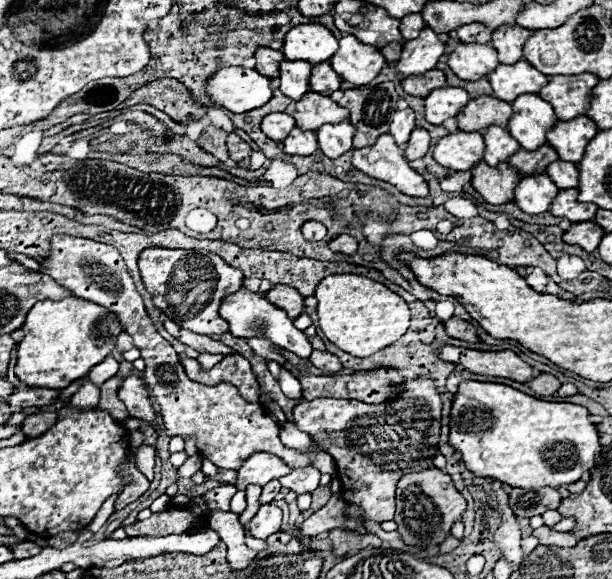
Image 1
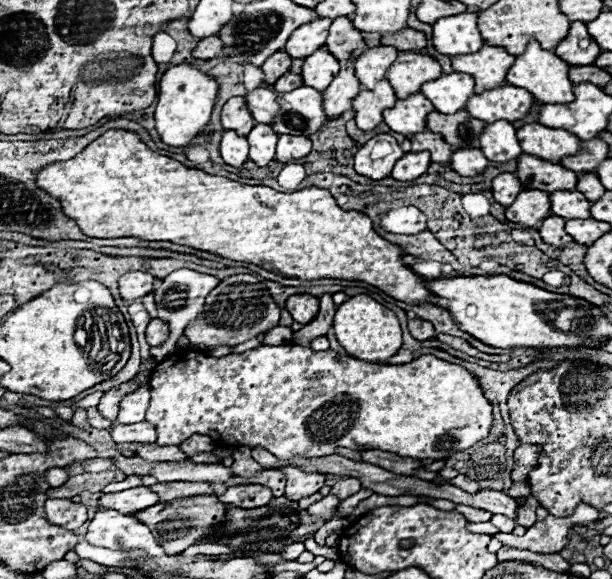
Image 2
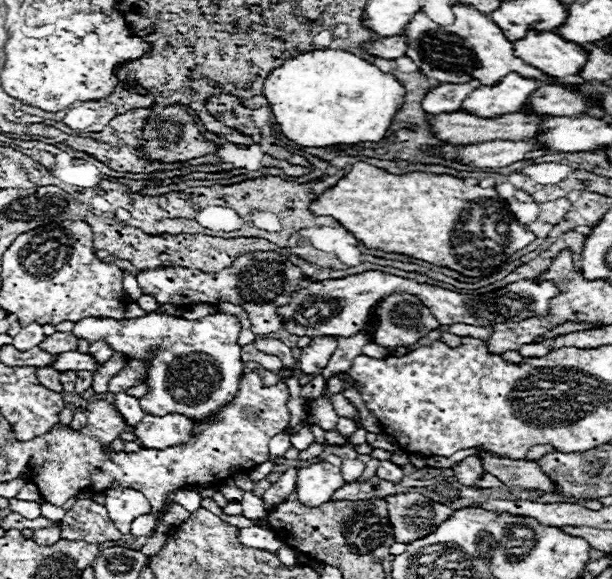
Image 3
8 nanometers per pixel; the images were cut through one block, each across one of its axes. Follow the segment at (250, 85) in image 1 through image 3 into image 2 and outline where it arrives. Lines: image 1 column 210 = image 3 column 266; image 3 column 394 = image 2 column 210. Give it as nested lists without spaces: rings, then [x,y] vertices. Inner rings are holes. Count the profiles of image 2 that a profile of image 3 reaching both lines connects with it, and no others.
[[[180,64],[172,66],[160,78],[160,92],[158,92],[158,106],[154,112],[156,130],[160,138],[170,146],[188,146],[192,138],[196,138],[210,120],[212,108],[216,102],[216,82],[202,74],[200,70]]]

